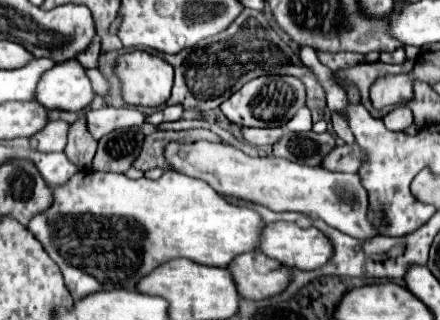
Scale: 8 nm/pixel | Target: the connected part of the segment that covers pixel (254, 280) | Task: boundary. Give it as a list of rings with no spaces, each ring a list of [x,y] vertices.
[[[262,252],[240,254],[228,266],[238,286],[242,298],[248,300],[266,300],[284,292],[292,280],[292,272],[286,266],[280,266],[278,260],[268,258]]]

